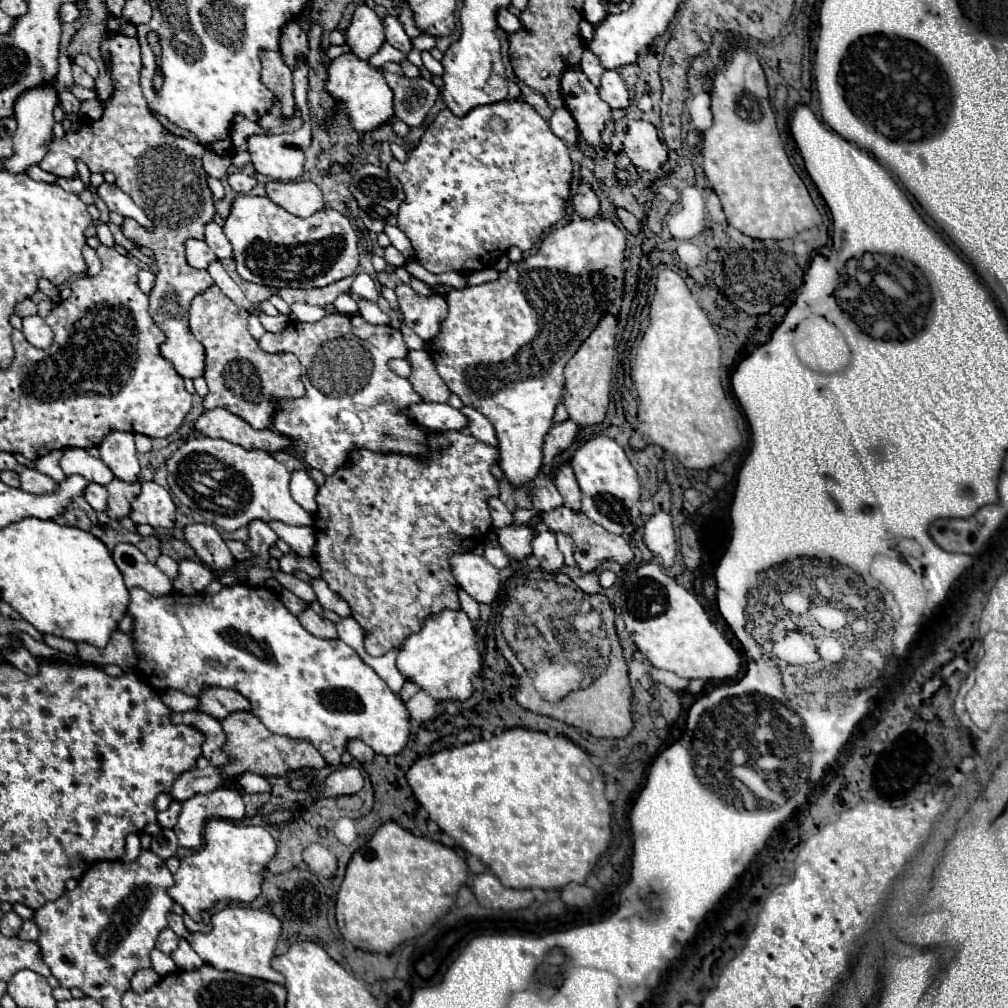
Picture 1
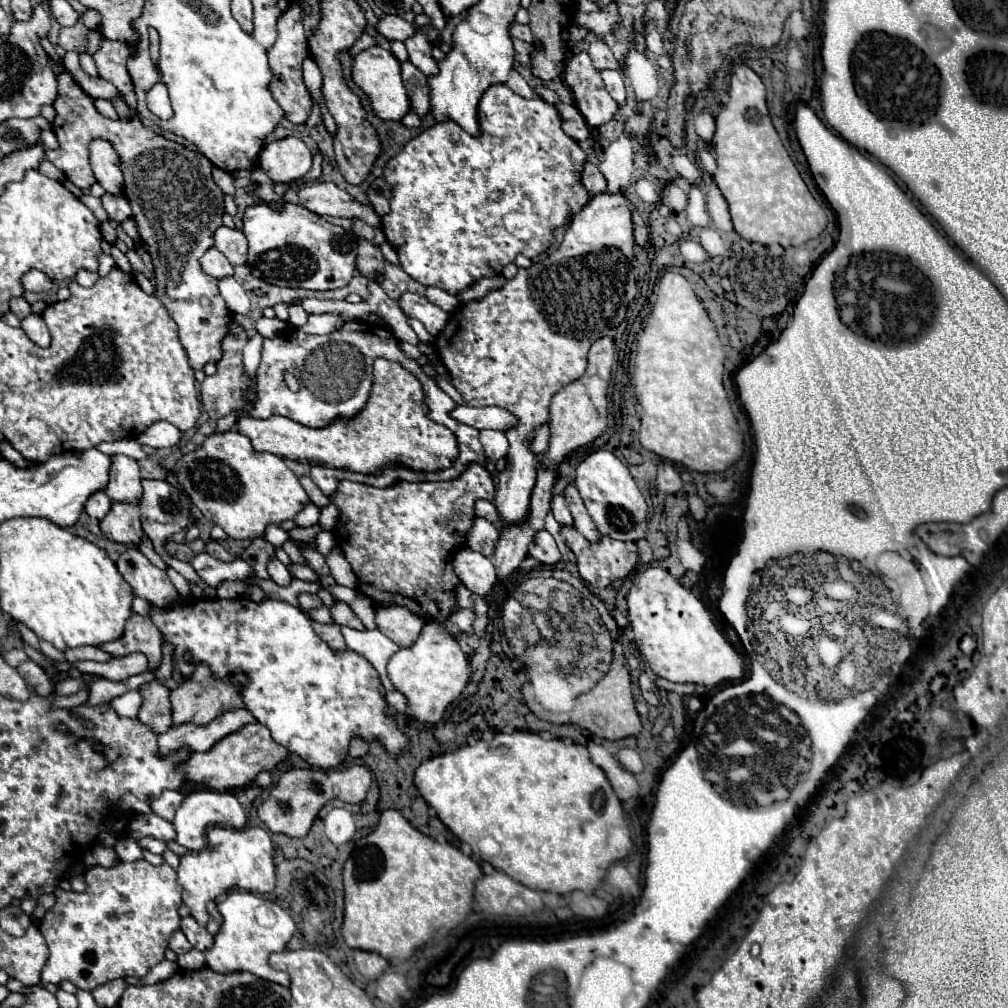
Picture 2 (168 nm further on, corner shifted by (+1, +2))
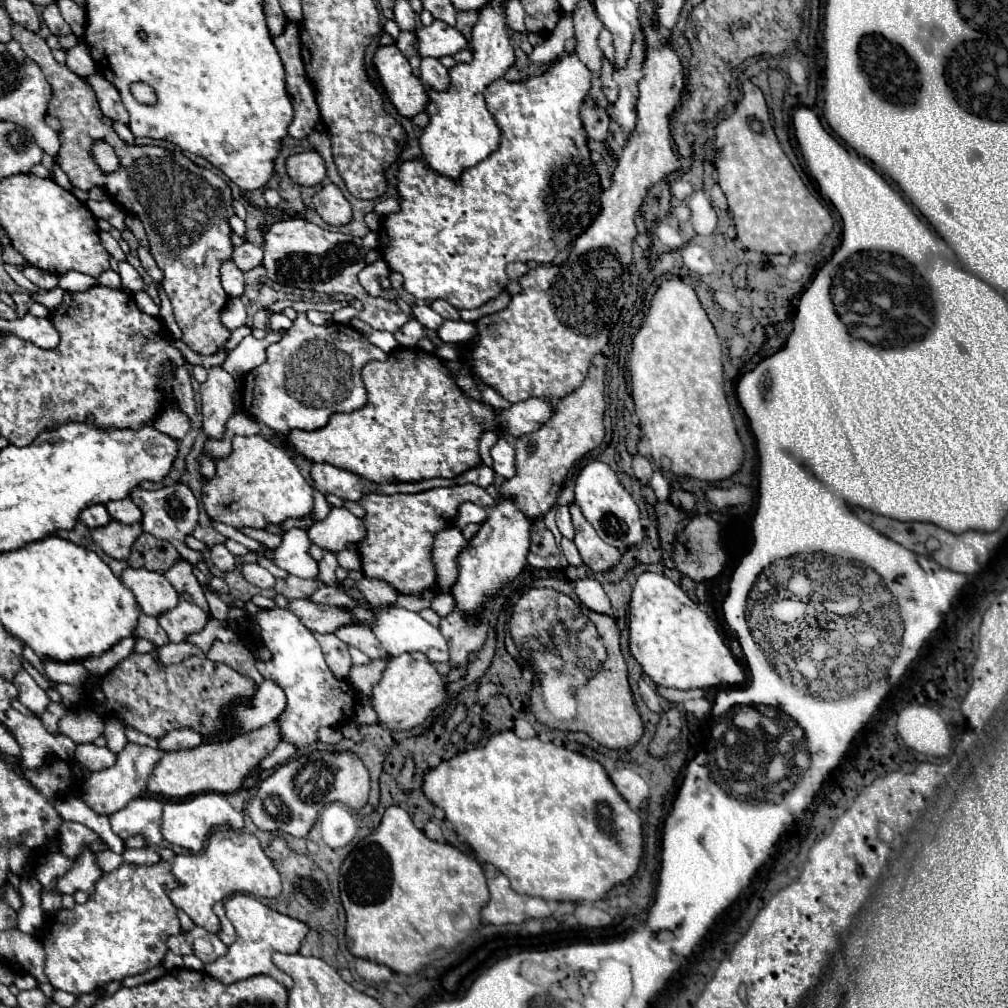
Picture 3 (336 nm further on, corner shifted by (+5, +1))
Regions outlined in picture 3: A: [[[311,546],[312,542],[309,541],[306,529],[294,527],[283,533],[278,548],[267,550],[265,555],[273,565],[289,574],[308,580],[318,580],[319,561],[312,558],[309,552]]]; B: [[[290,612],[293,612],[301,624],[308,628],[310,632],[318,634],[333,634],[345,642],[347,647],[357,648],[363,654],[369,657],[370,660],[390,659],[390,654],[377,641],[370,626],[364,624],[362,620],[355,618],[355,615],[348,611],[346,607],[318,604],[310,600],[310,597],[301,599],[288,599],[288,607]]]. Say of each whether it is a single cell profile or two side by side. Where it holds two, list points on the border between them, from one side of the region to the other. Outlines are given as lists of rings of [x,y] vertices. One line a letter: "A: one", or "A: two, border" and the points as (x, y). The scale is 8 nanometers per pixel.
A: one
B: two, border (364, 624), (354, 622), (341, 625), (333, 632)

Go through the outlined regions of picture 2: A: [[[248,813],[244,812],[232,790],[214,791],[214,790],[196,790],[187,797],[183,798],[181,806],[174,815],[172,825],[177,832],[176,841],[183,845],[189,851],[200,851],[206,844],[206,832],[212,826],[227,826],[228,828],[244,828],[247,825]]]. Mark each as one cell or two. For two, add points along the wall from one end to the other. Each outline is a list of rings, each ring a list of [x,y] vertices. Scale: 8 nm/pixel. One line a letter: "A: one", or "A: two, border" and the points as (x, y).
A: one

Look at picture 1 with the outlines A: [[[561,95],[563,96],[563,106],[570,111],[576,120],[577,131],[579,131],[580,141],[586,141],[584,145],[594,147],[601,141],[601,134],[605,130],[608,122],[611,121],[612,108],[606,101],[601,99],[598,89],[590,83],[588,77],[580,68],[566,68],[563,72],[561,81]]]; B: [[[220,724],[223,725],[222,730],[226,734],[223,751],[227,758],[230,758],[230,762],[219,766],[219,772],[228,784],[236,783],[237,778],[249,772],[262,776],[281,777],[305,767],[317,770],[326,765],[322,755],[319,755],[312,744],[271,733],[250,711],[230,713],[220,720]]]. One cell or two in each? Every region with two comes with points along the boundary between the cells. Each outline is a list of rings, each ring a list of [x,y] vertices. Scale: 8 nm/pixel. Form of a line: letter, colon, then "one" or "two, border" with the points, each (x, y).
A: one
B: one

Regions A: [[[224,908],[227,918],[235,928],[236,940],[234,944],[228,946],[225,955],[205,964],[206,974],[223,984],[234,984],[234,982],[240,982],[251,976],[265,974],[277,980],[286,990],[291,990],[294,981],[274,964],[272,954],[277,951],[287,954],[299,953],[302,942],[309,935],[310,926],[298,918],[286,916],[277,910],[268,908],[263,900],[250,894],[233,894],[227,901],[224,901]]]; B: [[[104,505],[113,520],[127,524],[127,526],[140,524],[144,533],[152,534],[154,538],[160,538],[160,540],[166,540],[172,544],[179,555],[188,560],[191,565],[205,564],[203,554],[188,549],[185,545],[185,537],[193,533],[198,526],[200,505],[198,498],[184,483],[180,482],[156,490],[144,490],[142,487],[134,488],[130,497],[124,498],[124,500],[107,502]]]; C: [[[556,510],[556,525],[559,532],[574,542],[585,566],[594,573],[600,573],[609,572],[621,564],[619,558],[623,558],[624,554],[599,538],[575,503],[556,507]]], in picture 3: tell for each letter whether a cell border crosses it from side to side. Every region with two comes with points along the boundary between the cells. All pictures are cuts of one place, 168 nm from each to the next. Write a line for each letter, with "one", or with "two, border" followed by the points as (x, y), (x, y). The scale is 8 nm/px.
A: one
B: two, border (130, 497), (142, 514), (141, 524)
C: two, border (570, 505), (569, 512), (573, 526), (572, 540)

